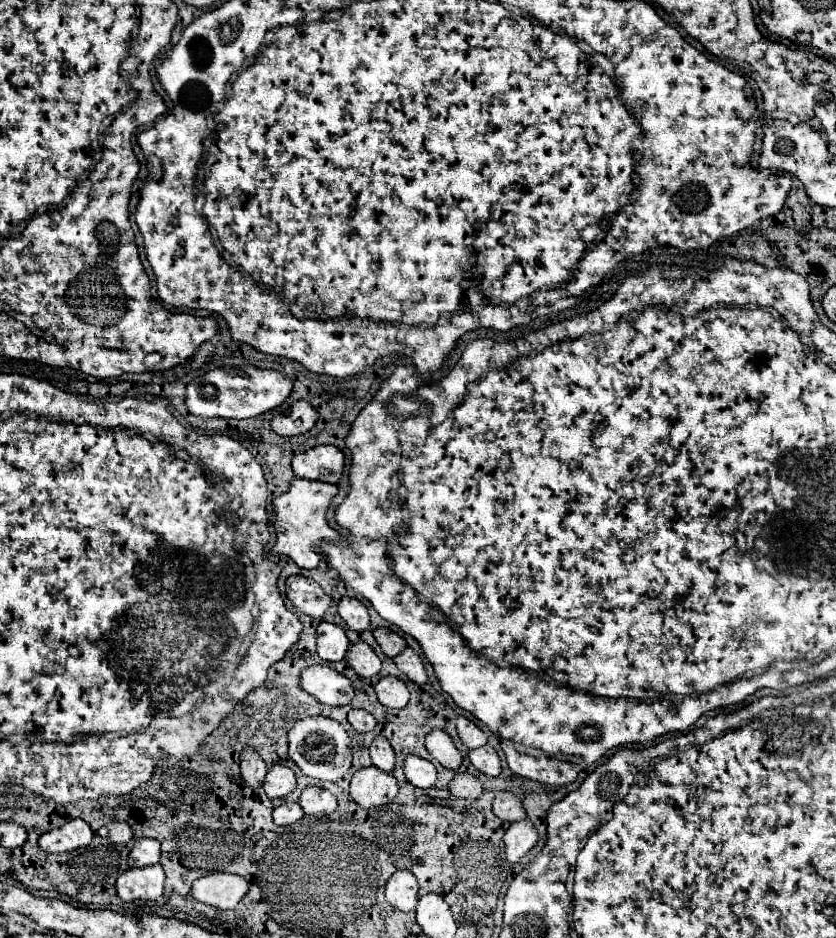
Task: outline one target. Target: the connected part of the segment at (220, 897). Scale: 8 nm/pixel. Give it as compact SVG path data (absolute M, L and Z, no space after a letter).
M213 873L207 877L201 877L193 883L191 895L207 905L213 905L217 909L235 909L237 903L247 895L249 881L241 875L229 875L229 873Z

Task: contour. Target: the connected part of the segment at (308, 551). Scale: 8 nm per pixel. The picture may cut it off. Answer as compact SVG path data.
M293 477L289 489L283 495L279 495L277 499L273 499L273 507L277 513L275 525L273 525L275 535L277 535L273 553L287 555L301 569L315 569L321 561L321 553L317 551L317 543L321 541L321 537L327 535L325 531L335 531L327 525L327 519L325 519L325 513L327 513L331 499L335 495L337 495L337 485Z

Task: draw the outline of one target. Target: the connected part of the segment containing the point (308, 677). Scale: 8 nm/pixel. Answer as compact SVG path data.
M311 665L301 673L301 689L325 705L349 705L353 685L329 665Z

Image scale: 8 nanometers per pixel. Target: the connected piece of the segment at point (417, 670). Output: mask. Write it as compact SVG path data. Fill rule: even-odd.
M405 647L395 659L397 667L417 685L421 683L427 683L427 673L425 673L425 665L421 661L421 657L411 649L411 647Z

